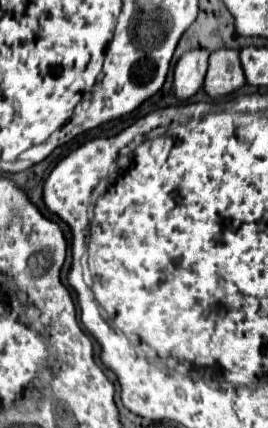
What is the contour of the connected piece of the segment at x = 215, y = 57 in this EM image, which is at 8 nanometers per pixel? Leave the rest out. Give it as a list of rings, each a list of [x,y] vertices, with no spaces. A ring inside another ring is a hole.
[[[232,48],[214,50],[210,54],[208,64],[210,66],[204,80],[204,90],[214,98],[236,92],[246,82],[240,66],[238,50],[232,50]]]

